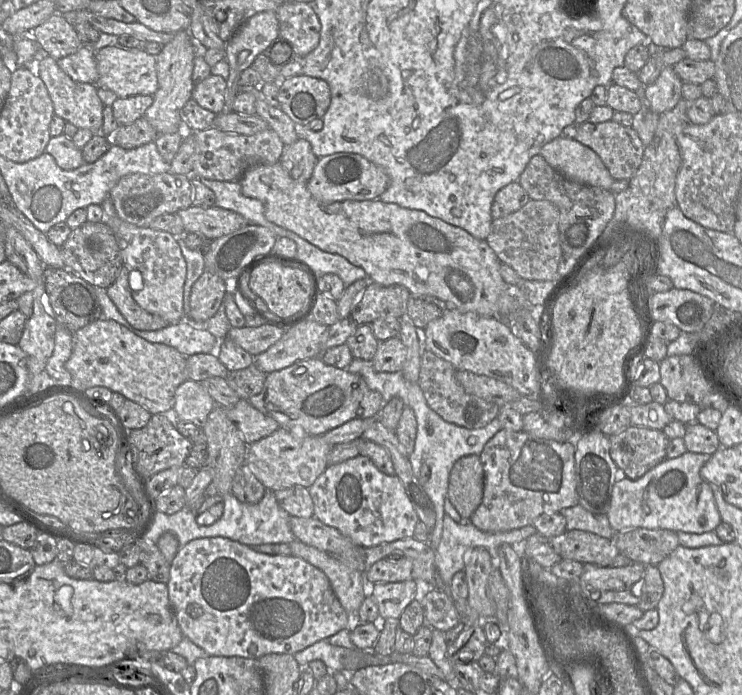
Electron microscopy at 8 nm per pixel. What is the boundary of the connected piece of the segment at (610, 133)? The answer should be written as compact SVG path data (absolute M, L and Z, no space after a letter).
M612 120L596 124L586 121L577 125L575 140L596 152L614 180L630 180L641 165L645 150L640 137L631 126L625 127Z

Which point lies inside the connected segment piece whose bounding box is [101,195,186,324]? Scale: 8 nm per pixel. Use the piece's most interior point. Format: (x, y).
(157, 267)

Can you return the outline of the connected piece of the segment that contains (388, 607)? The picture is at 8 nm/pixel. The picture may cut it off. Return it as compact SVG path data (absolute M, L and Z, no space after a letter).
M414 580L375 583L373 596L379 609L379 620L399 619L404 609L415 600L417 584Z

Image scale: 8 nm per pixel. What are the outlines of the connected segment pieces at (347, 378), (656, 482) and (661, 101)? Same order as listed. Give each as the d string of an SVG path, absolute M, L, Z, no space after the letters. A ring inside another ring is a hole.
M320 357L297 361L286 368L268 373L261 391L248 401L260 412L275 419L281 428L311 436L321 436L353 419L378 416L384 406L380 393L371 390L362 376L347 369L329 366Z
M686 451L679 457L664 459L637 480L620 476L613 486L606 514L614 532L635 528L669 529L693 534L715 531L722 521L721 516L710 484L700 475L700 469L710 457L710 454ZM700 517L706 518L704 524L699 523Z
M664 66L656 81L644 88L648 108L659 115L674 108L682 99L682 85L673 66Z

